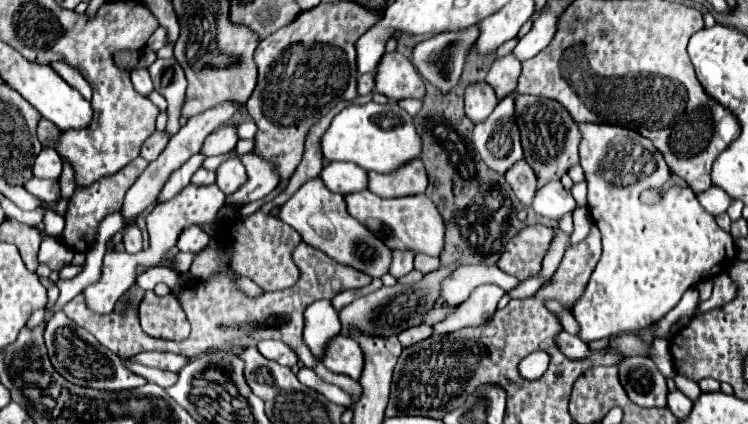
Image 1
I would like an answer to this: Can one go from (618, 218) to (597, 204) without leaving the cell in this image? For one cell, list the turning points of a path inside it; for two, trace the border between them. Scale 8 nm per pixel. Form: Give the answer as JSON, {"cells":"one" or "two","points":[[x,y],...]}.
{"cells":"one","points":[[605,214]]}

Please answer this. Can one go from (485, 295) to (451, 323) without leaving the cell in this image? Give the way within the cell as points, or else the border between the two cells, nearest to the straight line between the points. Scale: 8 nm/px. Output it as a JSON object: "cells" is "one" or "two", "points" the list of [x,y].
{"cells":"one","points":[[472,314]]}

